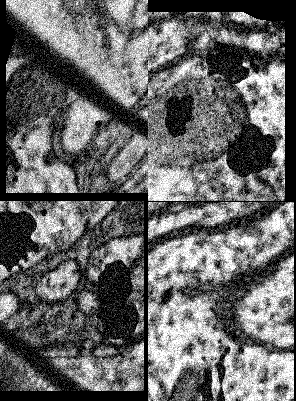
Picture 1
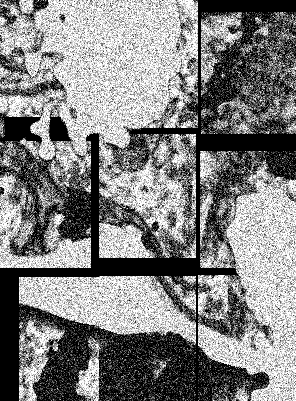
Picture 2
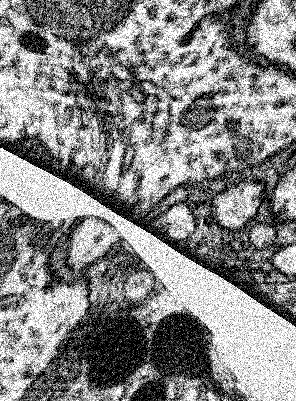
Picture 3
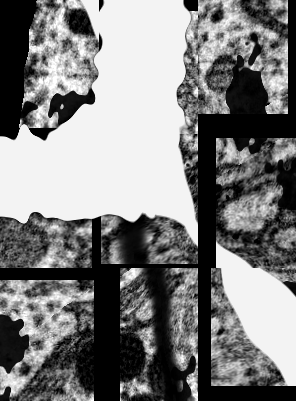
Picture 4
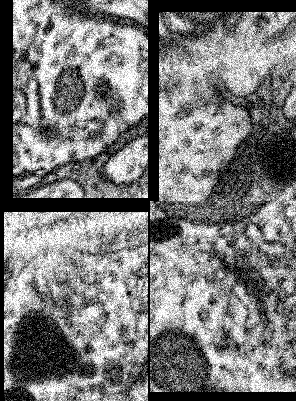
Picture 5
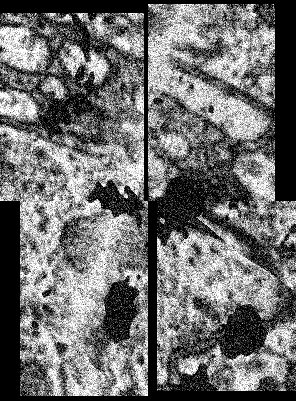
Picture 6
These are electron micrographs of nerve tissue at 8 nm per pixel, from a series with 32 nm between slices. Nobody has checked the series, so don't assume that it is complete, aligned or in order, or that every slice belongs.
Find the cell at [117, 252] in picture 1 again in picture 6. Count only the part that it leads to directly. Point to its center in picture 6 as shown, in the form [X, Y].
[15, 49]

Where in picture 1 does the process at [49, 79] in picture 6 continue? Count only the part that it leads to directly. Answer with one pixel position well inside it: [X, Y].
[87, 303]

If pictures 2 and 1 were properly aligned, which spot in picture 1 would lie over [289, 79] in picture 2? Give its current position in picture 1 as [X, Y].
[190, 155]

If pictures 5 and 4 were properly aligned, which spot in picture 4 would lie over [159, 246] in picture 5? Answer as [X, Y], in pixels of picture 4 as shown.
[73, 35]

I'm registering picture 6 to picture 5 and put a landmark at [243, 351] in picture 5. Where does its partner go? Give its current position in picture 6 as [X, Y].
[251, 28]

